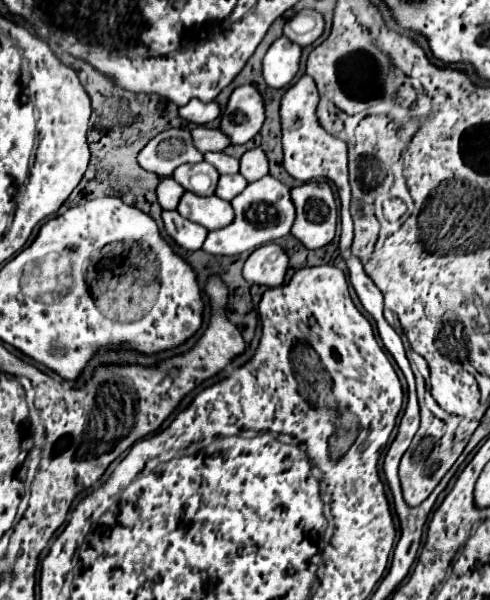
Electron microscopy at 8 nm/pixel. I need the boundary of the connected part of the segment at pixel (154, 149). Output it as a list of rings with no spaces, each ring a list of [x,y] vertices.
[[[166,129],[138,153],[140,167],[160,177],[170,177],[176,167],[200,163],[202,159],[204,157],[194,147],[188,129]]]

